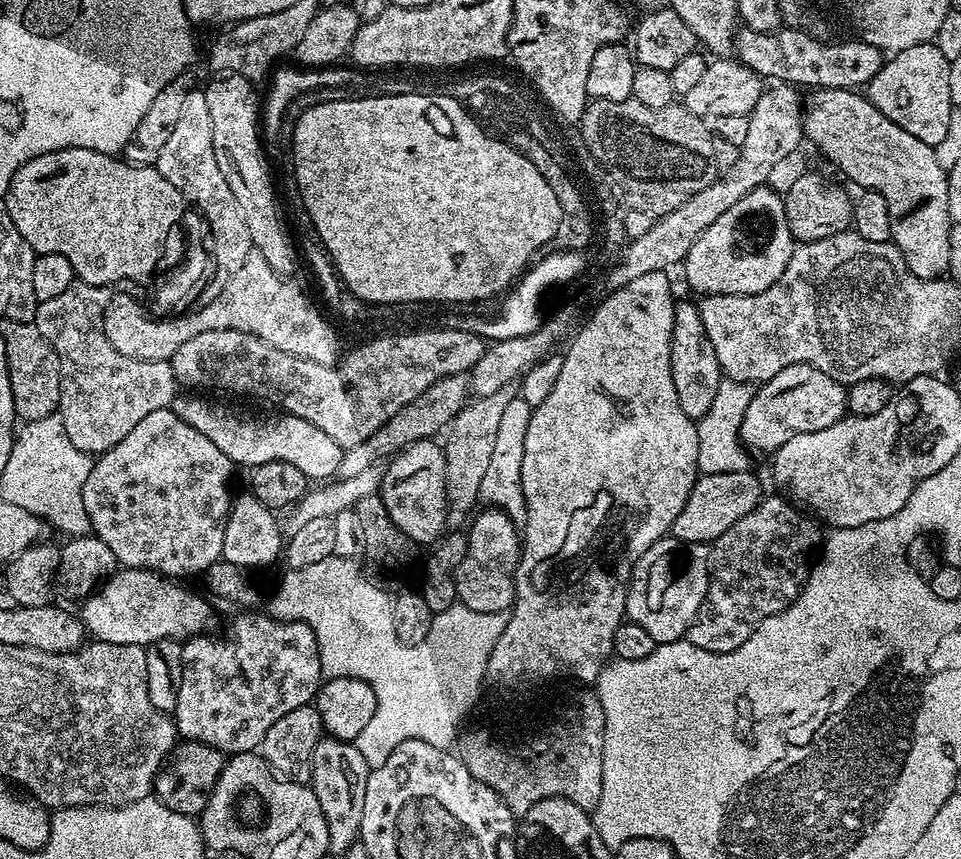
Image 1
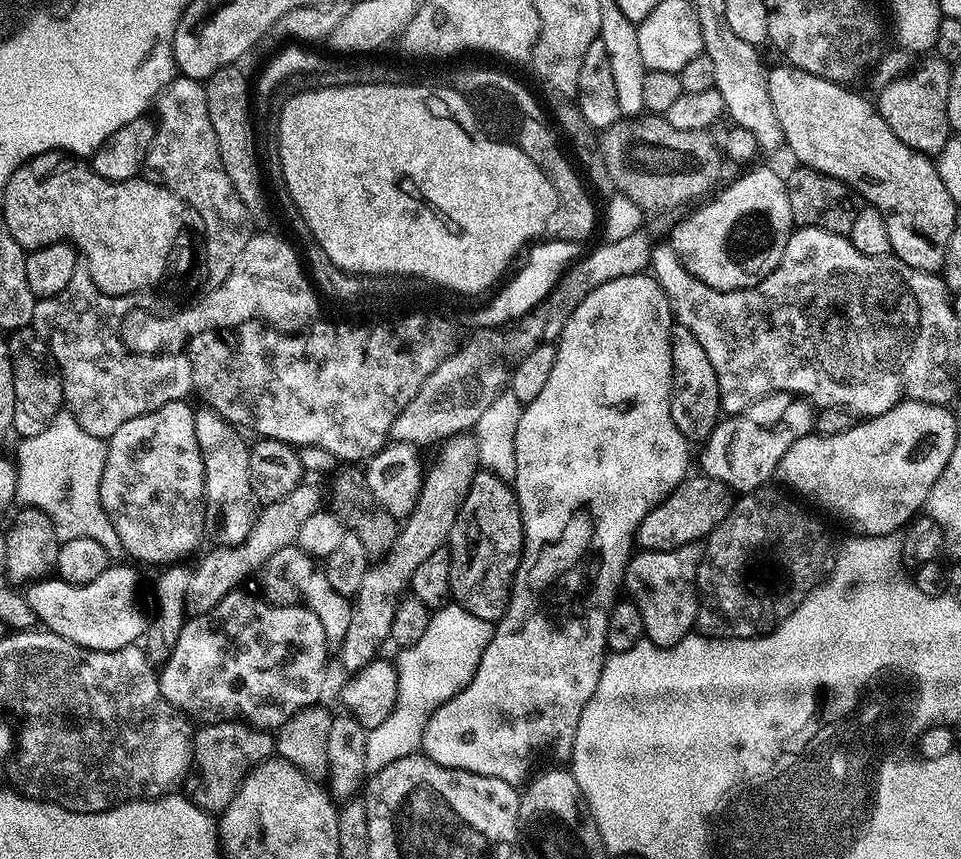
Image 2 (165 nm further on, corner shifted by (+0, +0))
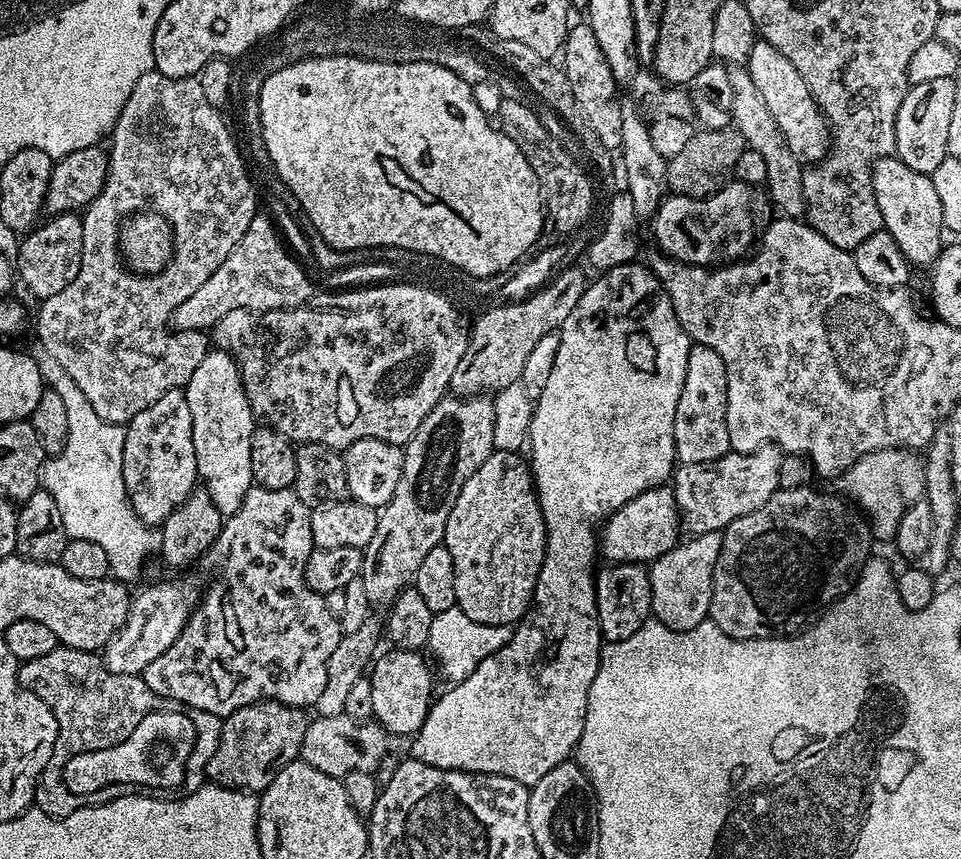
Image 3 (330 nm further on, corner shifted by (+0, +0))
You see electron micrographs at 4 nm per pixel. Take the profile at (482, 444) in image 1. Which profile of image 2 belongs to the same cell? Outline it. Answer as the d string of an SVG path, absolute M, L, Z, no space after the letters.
M472 434L449 436L446 441L448 449L440 462L427 469L420 487L420 497L414 510L403 521L396 533L394 546L384 556L379 557L362 577L362 586L358 586L351 601L349 625L345 637L338 643L340 664L345 673L351 674L377 659L384 640L390 637L390 626L394 622L394 610L400 605L401 597L409 591L414 570L425 558L434 554L434 550L445 547L448 535L454 526L454 518L458 518L458 510L470 490L470 482L480 468L476 437Z

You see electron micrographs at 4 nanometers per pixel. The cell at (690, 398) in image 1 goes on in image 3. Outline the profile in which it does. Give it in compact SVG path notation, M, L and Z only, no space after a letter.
M693 343L690 358L686 358L686 382L674 410L674 446L680 464L709 464L732 451L730 430L726 430L726 362L710 346Z

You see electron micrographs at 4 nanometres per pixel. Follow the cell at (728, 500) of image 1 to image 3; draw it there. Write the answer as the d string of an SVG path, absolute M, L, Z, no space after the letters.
M661 486L638 494L638 498L630 498L630 502L623 504L617 512L612 513L607 520L603 521L598 532L598 552L603 559L604 556L608 559L605 561L609 565L643 564L648 566L653 560L662 558L662 554L666 554L671 548L676 547L681 536L682 520L678 515L675 491L671 487Z

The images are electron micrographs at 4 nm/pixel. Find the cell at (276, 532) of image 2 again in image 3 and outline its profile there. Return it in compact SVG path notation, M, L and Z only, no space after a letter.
M168 580L165 584L152 584L131 597L126 622L102 649L105 668L114 674L139 676L154 658L162 658L182 634L188 617L202 599L202 588L188 580Z

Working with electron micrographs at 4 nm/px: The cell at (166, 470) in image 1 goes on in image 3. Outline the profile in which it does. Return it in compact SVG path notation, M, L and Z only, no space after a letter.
M175 388L146 406L124 429L122 478L134 514L143 524L163 525L164 519L198 484L194 458L194 426L183 391Z

